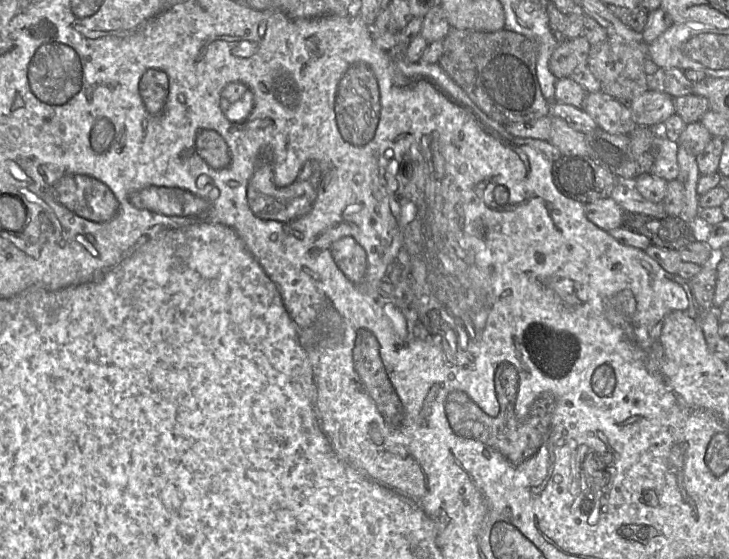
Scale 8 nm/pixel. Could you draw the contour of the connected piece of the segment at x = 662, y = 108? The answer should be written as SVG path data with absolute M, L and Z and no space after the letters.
M647 90L627 104L636 125L661 128L675 114L673 97L654 90Z

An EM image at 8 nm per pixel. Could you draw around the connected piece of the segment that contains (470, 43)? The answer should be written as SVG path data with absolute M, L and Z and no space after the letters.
M450 28L437 63L482 112L508 125L549 115L550 103L541 92L536 74L538 57L536 41L510 30L478 32Z

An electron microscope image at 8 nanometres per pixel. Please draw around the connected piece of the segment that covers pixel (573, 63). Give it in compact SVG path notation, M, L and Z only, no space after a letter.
M582 35L557 44L550 60L549 68L557 78L569 78L579 66L588 63L591 44Z

